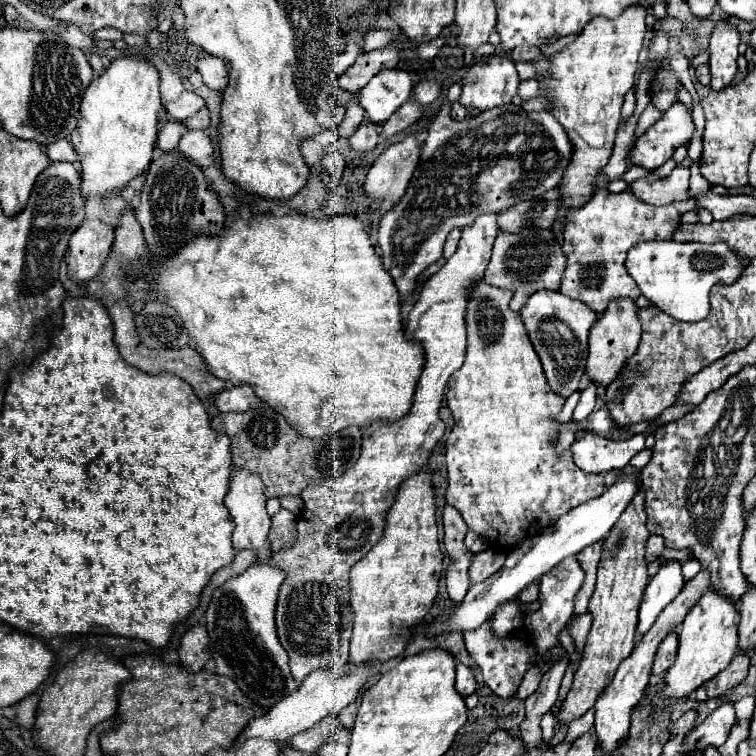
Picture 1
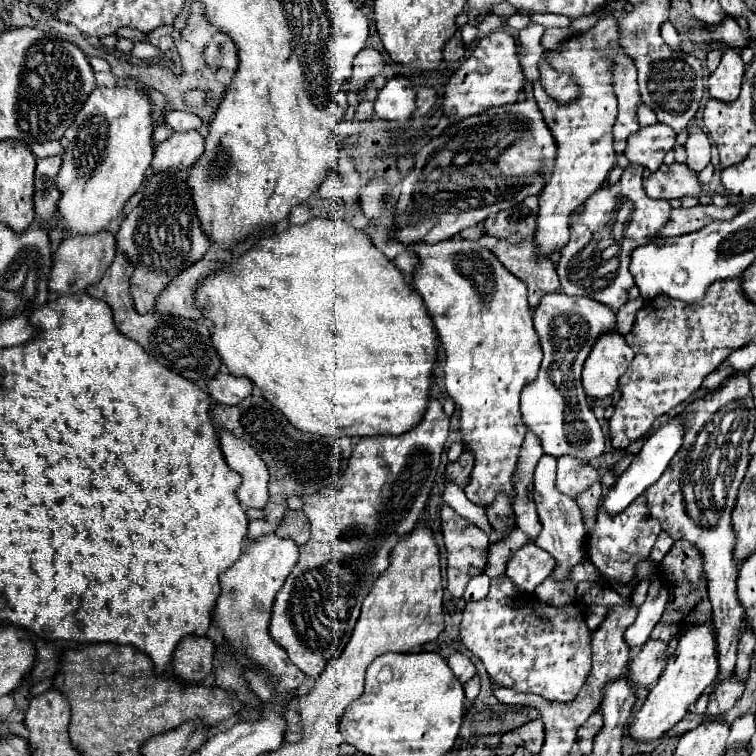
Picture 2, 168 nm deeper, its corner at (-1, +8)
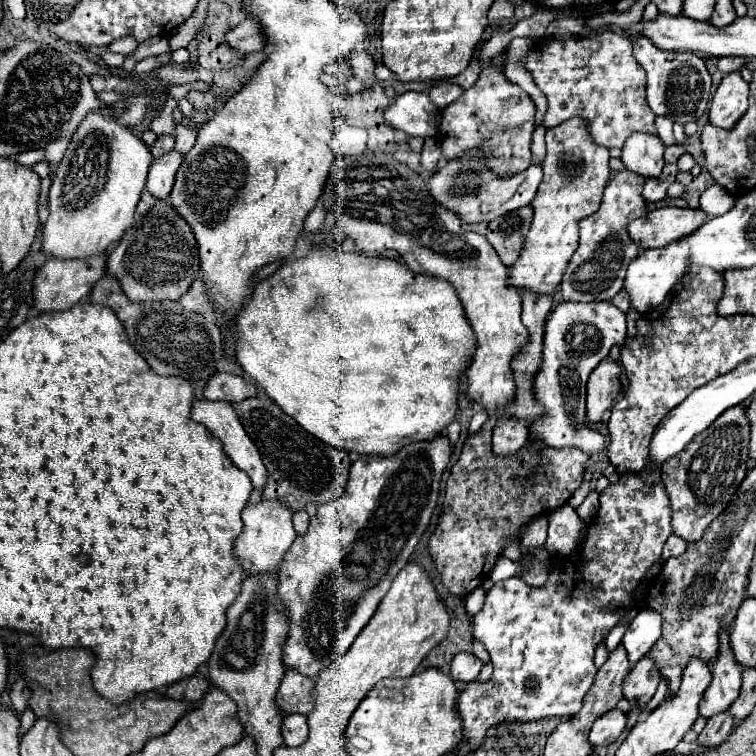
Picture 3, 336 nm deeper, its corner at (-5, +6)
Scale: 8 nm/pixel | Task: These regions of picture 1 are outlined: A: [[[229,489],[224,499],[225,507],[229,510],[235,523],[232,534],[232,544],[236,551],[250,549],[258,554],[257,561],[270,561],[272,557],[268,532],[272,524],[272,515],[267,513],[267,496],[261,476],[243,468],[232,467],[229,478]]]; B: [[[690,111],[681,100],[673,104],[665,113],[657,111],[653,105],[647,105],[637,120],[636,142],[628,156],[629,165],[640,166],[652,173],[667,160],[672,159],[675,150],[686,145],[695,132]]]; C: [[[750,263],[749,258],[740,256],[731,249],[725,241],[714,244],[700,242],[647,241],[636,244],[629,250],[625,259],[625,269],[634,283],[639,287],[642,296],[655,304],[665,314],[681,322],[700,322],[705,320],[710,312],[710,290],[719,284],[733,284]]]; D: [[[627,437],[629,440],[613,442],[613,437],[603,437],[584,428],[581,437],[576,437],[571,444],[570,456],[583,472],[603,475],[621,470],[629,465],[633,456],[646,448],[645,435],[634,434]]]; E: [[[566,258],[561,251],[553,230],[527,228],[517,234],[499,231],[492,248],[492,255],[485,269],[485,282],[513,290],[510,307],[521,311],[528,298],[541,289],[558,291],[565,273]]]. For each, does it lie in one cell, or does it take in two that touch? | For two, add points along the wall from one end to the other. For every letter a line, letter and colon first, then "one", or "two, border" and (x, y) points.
A: one
B: two, border (664, 113), (660, 119), (636, 138)
C: one
D: one
E: one

